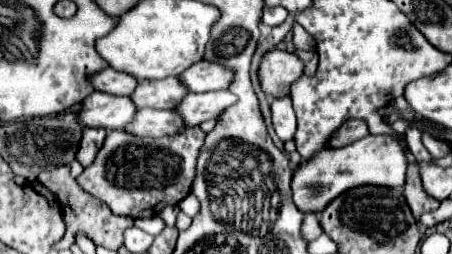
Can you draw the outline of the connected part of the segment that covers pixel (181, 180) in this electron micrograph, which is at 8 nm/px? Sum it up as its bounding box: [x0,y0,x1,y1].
[77,127,205,219]

